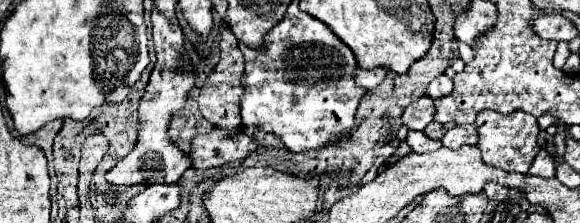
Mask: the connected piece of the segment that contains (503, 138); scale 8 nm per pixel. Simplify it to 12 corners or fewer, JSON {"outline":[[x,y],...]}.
{"outline":[[483,110],[483,162],[527,174],[541,146],[535,116]]}

